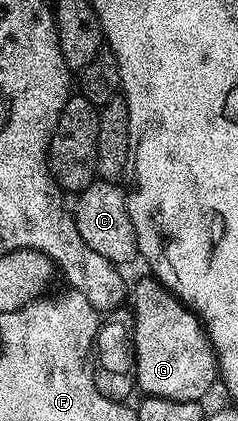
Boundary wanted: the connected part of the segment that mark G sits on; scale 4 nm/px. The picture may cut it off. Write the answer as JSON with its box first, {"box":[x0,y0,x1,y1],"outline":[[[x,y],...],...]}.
{"box":[132,275,219,401],"outline":[[[145,275],[138,282],[132,285],[132,301],[134,297],[134,313],[132,312],[132,320],[134,322],[134,350],[136,351],[136,385],[139,390],[147,397],[163,397],[164,399],[176,399],[177,401],[202,401],[205,393],[213,387],[214,381],[219,380],[218,356],[214,354],[214,347],[210,343],[210,337],[206,333],[201,321],[198,320],[197,313],[193,309],[188,308],[171,289],[165,289],[153,275]]]}

